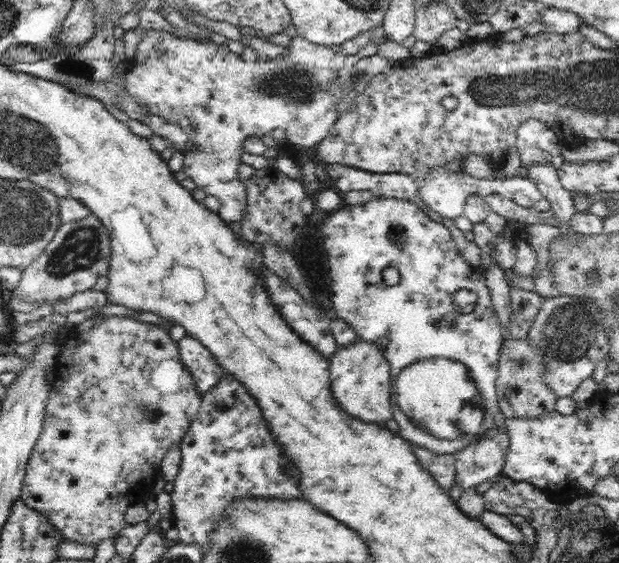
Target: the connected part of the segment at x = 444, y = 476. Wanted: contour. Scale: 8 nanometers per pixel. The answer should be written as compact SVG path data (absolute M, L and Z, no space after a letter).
M411 442L419 462L434 474L439 484L446 490L456 484L457 470L455 469L456 455L453 453L438 454L427 447L420 447Z

